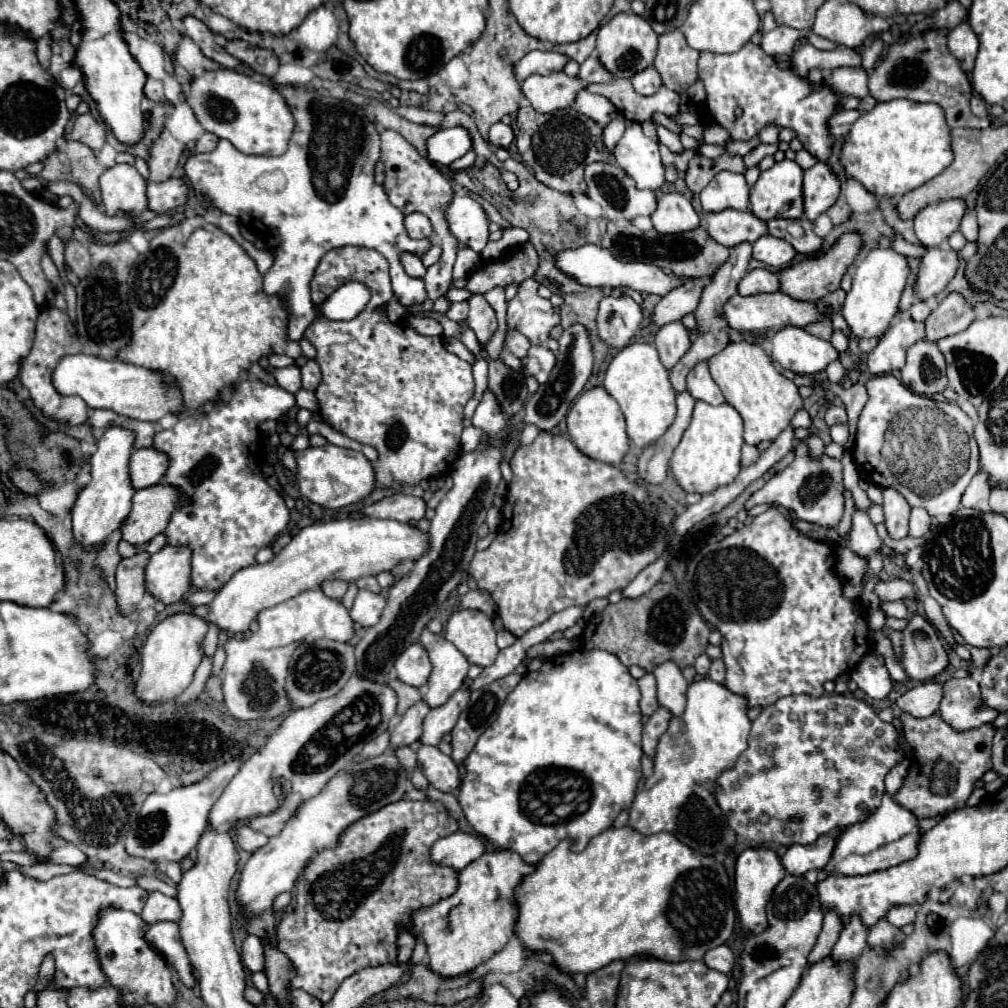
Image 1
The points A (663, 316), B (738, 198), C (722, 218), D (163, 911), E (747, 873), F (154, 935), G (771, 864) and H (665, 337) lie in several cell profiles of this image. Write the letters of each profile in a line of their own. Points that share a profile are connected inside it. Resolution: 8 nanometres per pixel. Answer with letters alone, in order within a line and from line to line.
A
B
C
D
E G
F
H

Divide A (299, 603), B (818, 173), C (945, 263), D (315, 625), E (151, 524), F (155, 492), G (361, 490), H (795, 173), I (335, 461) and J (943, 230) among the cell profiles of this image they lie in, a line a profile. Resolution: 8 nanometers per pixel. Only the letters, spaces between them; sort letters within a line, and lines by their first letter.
A D
B
C
E F
G I
H
J

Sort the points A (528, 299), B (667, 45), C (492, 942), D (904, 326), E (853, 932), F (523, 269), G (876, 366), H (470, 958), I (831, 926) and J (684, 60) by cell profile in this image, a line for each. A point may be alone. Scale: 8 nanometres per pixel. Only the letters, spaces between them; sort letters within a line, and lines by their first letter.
A
B J
C H
D G
E
F
I

